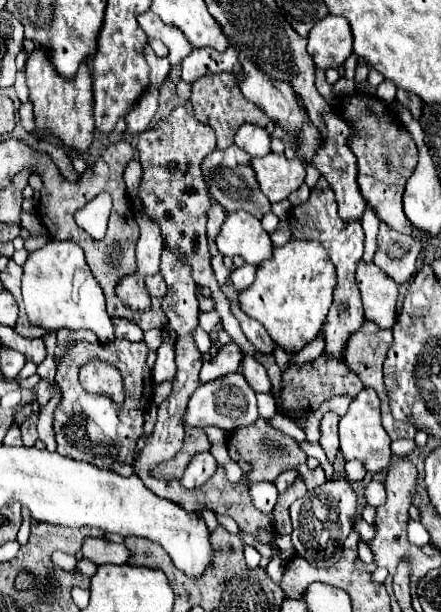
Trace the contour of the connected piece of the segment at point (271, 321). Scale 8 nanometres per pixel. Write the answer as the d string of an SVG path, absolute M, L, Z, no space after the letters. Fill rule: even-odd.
M292 238L284 246L274 248L270 260L258 266L254 284L240 292L238 302L248 316L262 322L278 346L286 352L298 352L318 336L332 304L334 284L334 264L330 264L322 244Z

